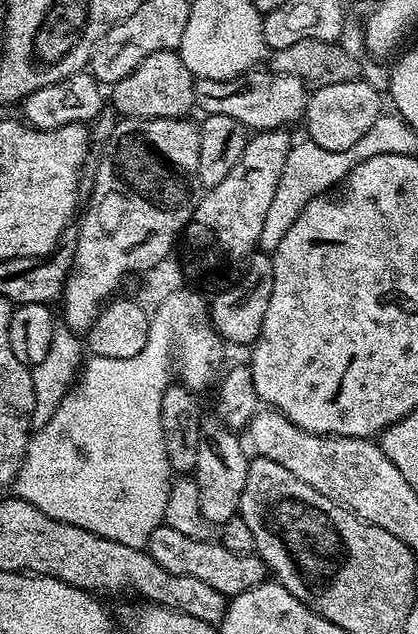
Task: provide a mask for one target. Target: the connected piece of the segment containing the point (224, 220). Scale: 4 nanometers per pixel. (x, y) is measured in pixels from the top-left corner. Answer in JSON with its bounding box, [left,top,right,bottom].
[194,127,293,260]

